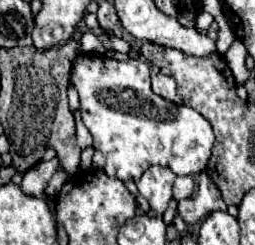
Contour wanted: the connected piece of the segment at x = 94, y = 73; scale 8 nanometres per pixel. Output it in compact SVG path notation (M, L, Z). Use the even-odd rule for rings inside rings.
M79 53L71 69L71 85L79 93L81 101L81 121L93 135L93 147L101 151L107 159L105 173L119 181L139 181L149 165L161 165L173 169L177 175L195 175L201 173L211 157L211 147L215 135L211 123L195 109L185 105L175 105L151 91L149 65L139 59L115 61L103 55L85 55Z

